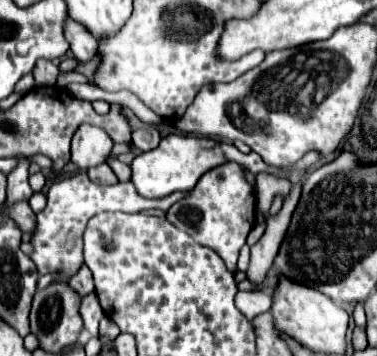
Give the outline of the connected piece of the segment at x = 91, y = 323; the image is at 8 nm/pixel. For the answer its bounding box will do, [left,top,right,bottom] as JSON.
[79,292,105,336]

